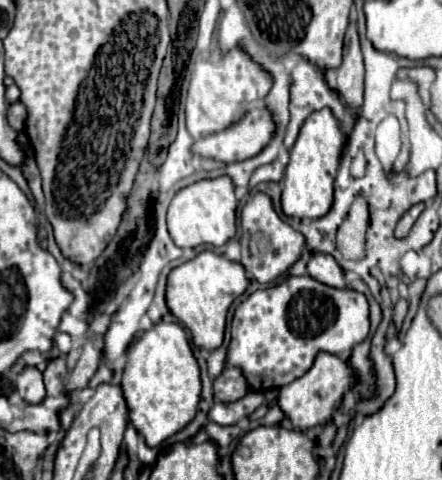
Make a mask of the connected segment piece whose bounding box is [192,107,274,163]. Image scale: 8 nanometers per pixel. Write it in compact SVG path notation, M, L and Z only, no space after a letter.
M252 107L234 125L218 131L218 133L204 135L198 141L194 141L192 153L200 155L200 157L212 157L222 163L236 163L236 161L244 161L244 159L260 153L266 147L266 143L272 139L272 135L274 135L274 123L272 123L268 111L264 111L264 107Z

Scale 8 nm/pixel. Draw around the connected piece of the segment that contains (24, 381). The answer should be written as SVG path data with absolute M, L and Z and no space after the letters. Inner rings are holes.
M26 367L16 377L16 391L28 403L42 403L42 399L46 397L44 383L42 383L42 373L36 367Z

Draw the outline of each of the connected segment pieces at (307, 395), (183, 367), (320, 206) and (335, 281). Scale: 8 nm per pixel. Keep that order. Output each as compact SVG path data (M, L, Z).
M318 353L314 359L314 365L302 377L280 387L278 405L284 411L284 415L290 419L292 429L296 429L296 431L312 429L316 425L330 421L336 403L342 399L342 395L352 385L354 385L354 373L346 361L342 361L330 353Z
M158 321L136 341L132 341L120 385L128 403L130 423L144 437L148 447L160 445L182 427L186 427L198 411L202 385L200 369L184 329L178 323Z
M330 109L314 111L306 117L296 137L294 147L290 149L290 163L286 165L282 179L282 213L286 217L324 217L332 207L332 183L340 165L342 153L342 133L340 125L334 119Z
M316 253L306 265L308 275L330 287L344 287L344 273L332 255Z

